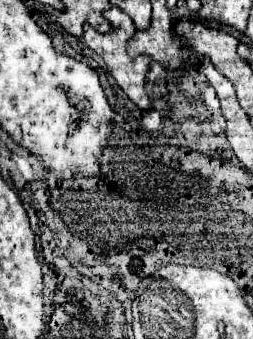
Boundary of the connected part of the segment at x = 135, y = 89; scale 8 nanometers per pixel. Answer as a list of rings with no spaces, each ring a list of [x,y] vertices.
[[[126,18],[126,26],[124,26],[124,28],[118,28],[116,22],[114,22],[114,26],[112,26],[112,30],[110,30],[108,34],[98,34],[96,30],[86,32],[86,34],[84,34],[84,42],[86,42],[88,48],[92,48],[96,54],[102,56],[102,60],[104,60],[106,66],[108,66],[108,72],[114,76],[114,80],[118,82],[118,86],[128,94],[128,98],[130,98],[132,102],[136,102],[136,106],[138,106],[140,110],[150,110],[150,108],[152,108],[152,100],[150,100],[150,96],[148,96],[148,92],[146,92],[146,74],[148,74],[148,70],[150,70],[150,62],[152,62],[152,60],[146,58],[146,56],[140,56],[138,62],[136,62],[136,60],[132,60],[132,58],[128,56],[128,52],[126,52],[128,40],[132,40],[134,30],[136,30],[134,24]]]

